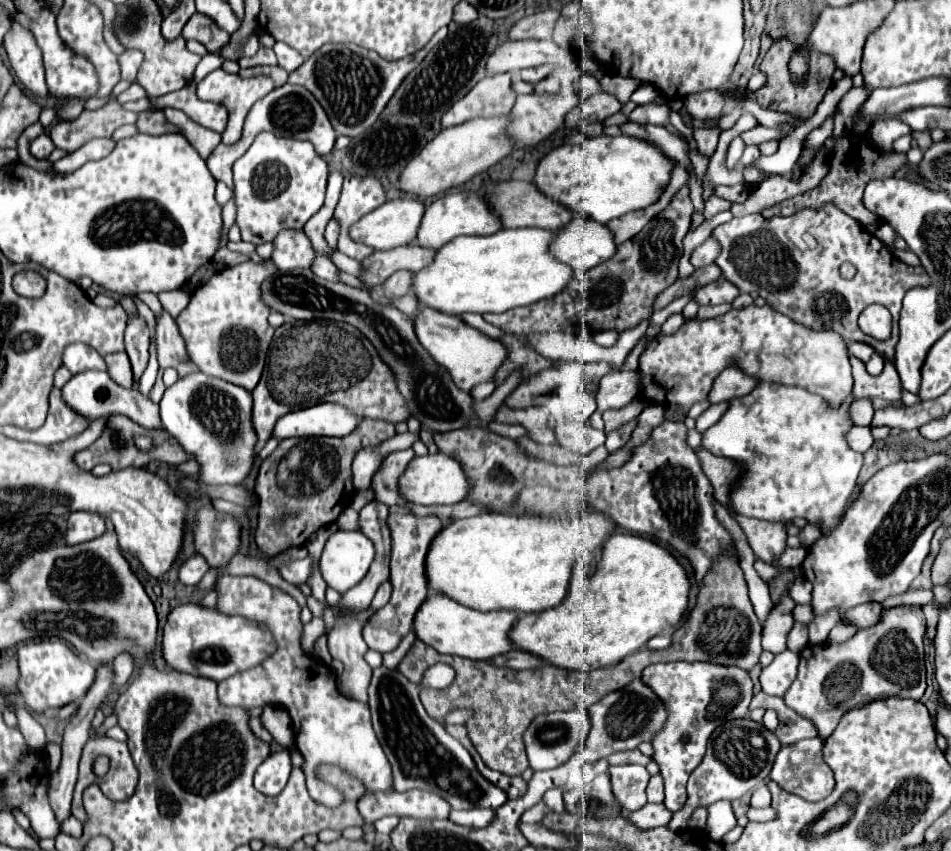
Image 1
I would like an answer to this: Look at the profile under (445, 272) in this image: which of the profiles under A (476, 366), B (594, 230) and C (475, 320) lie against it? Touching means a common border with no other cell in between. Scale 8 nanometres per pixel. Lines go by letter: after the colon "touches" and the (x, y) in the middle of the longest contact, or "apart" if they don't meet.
A: touches (439, 311)
B: touches (558, 260)
C: touches (471, 312)

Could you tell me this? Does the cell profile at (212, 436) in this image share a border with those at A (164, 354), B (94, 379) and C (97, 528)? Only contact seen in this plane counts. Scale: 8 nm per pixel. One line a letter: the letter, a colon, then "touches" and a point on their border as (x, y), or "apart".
A: touches (188, 374)
B: touches (160, 416)
C: apart

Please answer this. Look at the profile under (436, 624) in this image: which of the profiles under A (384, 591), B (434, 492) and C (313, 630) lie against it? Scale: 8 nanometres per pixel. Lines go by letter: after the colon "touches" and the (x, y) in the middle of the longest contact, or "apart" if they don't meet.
A: apart
B: apart
C: apart

